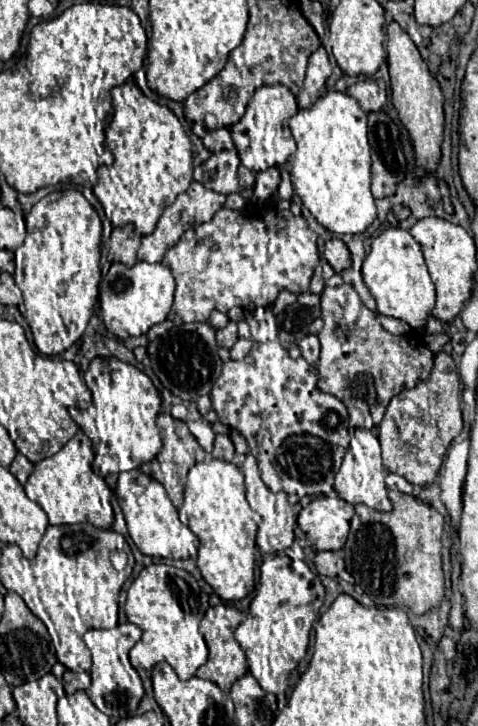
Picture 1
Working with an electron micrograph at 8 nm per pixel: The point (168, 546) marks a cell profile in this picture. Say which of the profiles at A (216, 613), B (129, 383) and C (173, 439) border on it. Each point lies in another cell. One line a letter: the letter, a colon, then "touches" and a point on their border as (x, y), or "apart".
A: apart
B: touches (129, 469)
C: touches (163, 486)

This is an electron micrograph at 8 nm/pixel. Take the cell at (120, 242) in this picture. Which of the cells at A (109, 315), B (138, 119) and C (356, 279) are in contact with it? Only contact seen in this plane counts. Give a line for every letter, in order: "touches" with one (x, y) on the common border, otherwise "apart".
A: touches (118, 262)
B: touches (133, 228)
C: apart

